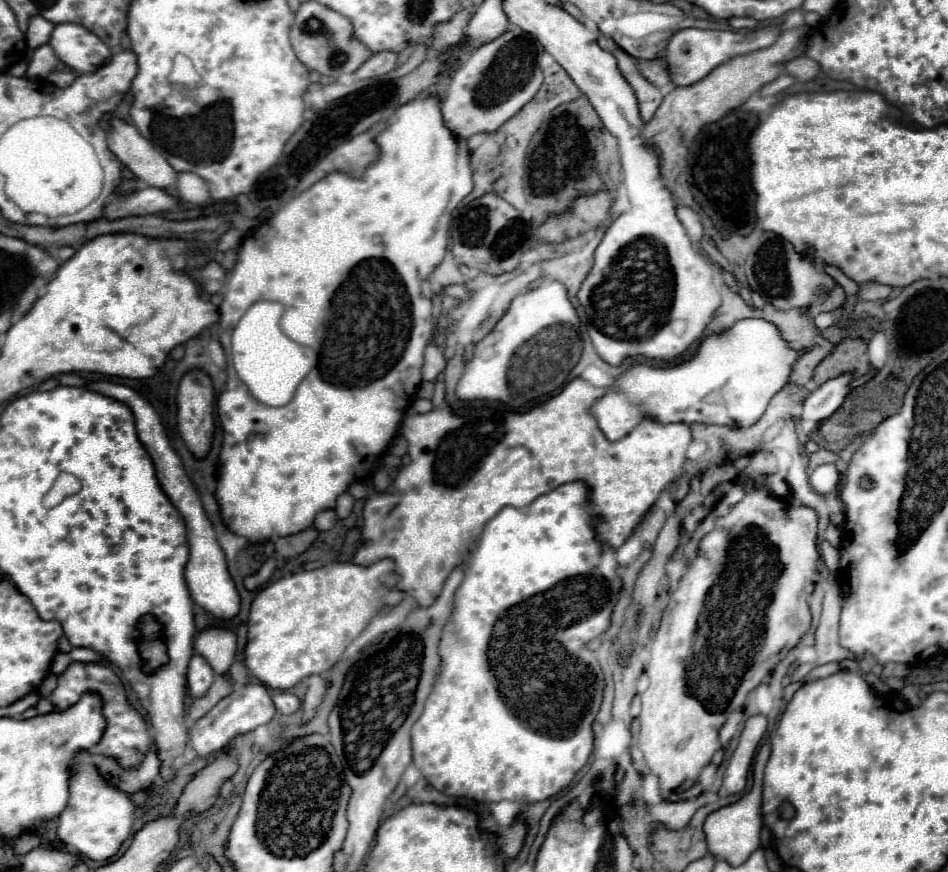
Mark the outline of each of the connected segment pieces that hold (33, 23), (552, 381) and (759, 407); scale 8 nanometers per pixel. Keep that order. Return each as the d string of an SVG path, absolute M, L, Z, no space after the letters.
M32 15L32 17L30 17L30 27L28 27L28 33L26 33L28 47L30 47L30 49L36 49L36 47L48 43L52 29L54 29L54 23L46 21L44 17Z
M544 281L536 289L530 289L518 295L506 315L496 323L496 327L474 347L474 357L466 363L466 369L456 385L456 397L462 401L500 401L514 409L524 407L526 403L540 399L544 395L560 389L574 363L580 361L582 355L582 339L580 339L580 319L574 305L568 299L568 289L560 281Z
M764 319L738 321L730 333L710 335L702 341L698 353L676 367L656 369L650 365L634 365L618 381L612 391L606 393L592 405L592 413L598 419L600 429L610 441L626 437L642 417L654 417L662 423L706 423L706 425L728 425L728 427L752 427L766 411L770 399L788 383L792 365L798 353L782 341L778 329Z

